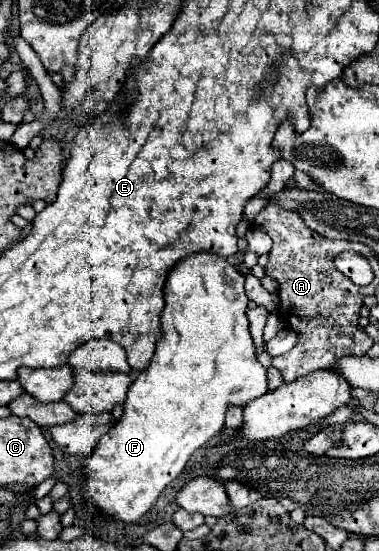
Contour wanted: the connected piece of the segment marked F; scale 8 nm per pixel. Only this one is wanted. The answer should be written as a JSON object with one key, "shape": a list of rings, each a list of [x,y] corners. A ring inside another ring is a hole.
{"shape":[[[193,254],[185,260],[181,260],[171,272],[169,272],[169,278],[167,278],[167,284],[165,284],[165,310],[161,314],[161,330],[163,330],[163,336],[159,338],[157,342],[157,352],[149,364],[147,370],[139,372],[139,376],[135,378],[135,382],[131,384],[129,392],[127,392],[127,400],[125,400],[125,410],[123,410],[123,416],[121,420],[101,438],[101,444],[97,446],[97,450],[93,452],[91,460],[89,460],[89,480],[87,480],[87,486],[85,486],[85,492],[87,492],[87,498],[91,502],[95,502],[95,506],[99,508],[101,514],[105,516],[113,516],[117,520],[123,520],[123,522],[137,522],[153,504],[155,500],[159,498],[159,494],[167,488],[167,484],[171,484],[185,468],[185,464],[189,462],[191,454],[201,448],[207,440],[211,440],[215,434],[221,432],[223,428],[223,422],[225,422],[225,410],[229,404],[237,404],[237,406],[245,406],[247,402],[263,396],[267,392],[267,370],[257,362],[257,354],[255,354],[255,346],[253,346],[253,340],[251,340],[251,334],[249,334],[249,320],[247,320],[247,296],[245,296],[245,290],[243,290],[243,282],[245,278],[237,272],[237,268],[233,264],[229,264],[225,258],[221,256],[215,256],[215,254]]]}

